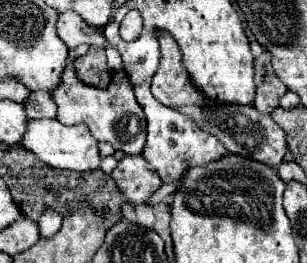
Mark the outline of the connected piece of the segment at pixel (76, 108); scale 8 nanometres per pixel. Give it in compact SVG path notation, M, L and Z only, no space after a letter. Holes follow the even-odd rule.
M69 58L67 68L63 70L63 80L59 82L59 88L53 88L51 98L57 104L57 120L61 124L87 124L95 140L99 142L109 142L115 150L123 150L125 154L141 154L145 146L145 136L147 136L147 124L143 120L143 110L135 100L131 82L123 70L115 72L111 84L105 90L93 88L83 84L73 70L73 60ZM131 118L137 118L137 126L129 126Z

